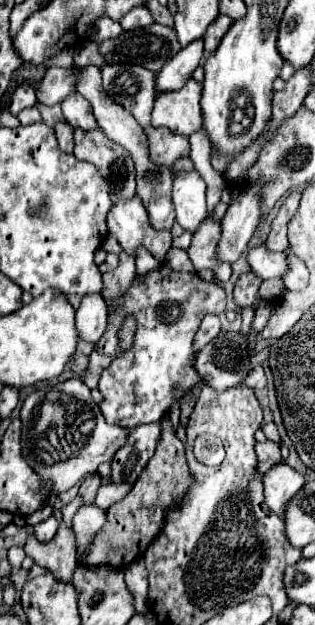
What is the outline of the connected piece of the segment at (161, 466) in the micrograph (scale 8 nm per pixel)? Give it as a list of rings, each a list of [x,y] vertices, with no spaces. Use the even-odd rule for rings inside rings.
[[[164,414],[162,422],[162,438],[158,442],[156,454],[150,458],[146,468],[142,470],[140,478],[136,480],[134,488],[128,492],[128,496],[120,502],[116,502],[112,508],[108,508],[108,520],[102,526],[102,530],[96,534],[96,540],[88,548],[88,552],[82,556],[82,562],[86,566],[98,566],[98,564],[110,564],[114,568],[126,568],[132,560],[140,558],[148,544],[154,540],[154,536],[160,532],[164,524],[166,510],[186,492],[190,486],[190,470],[184,456],[184,446],[174,436],[170,418]]]

